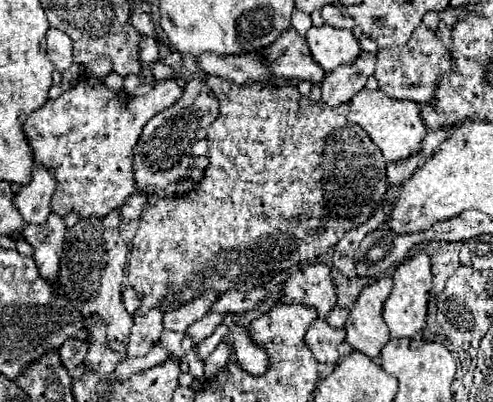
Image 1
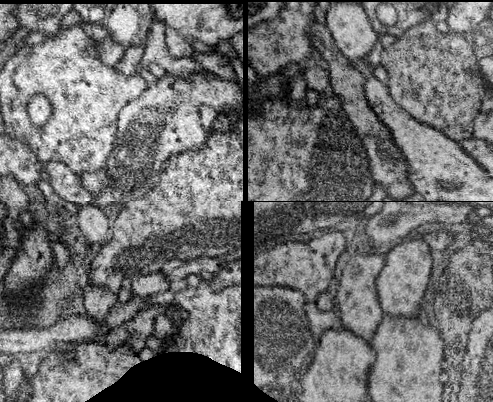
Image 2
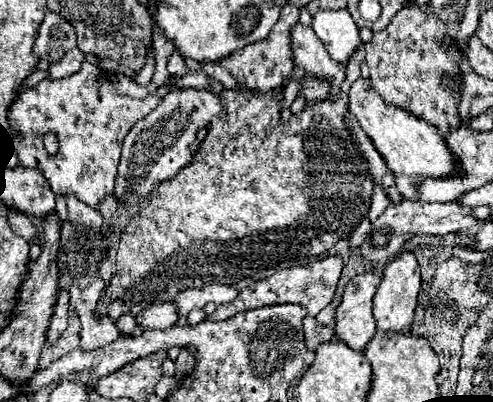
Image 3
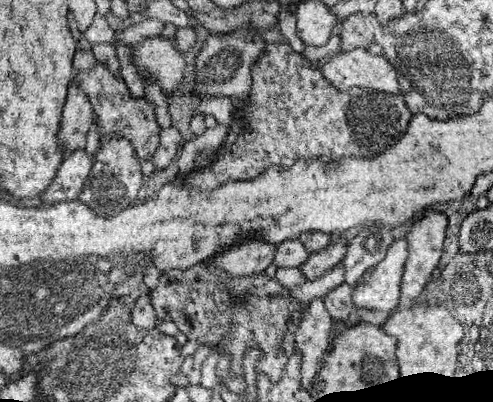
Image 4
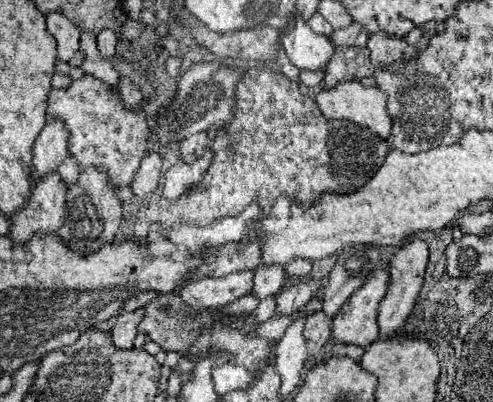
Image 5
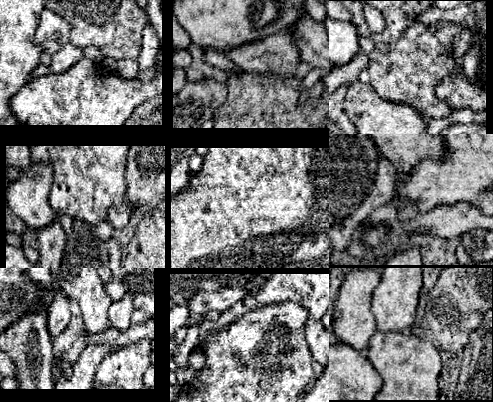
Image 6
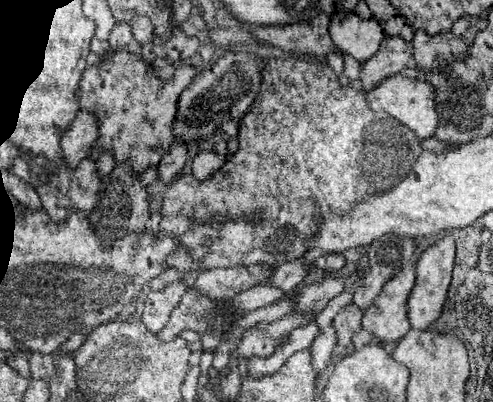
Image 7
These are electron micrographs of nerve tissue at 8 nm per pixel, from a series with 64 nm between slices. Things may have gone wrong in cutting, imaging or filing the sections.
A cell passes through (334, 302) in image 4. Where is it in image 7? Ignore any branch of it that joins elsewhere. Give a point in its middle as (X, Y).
(348, 323)

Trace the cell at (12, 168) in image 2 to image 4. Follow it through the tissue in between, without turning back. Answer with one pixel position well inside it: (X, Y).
(77, 117)

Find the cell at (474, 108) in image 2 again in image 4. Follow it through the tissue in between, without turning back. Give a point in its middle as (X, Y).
(389, 8)

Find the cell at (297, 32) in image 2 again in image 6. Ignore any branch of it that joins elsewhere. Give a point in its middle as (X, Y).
(278, 52)

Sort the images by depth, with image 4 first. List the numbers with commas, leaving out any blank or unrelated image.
4, 5, 7, 1, 6, 3, 2

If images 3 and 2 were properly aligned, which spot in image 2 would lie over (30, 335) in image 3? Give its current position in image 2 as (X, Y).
(35, 294)

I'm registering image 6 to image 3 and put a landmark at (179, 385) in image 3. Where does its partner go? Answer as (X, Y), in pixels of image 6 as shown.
(180, 391)

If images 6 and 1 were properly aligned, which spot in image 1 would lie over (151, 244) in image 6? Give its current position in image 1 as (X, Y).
(159, 240)

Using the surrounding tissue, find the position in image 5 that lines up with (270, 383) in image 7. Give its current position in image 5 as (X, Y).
(241, 393)

